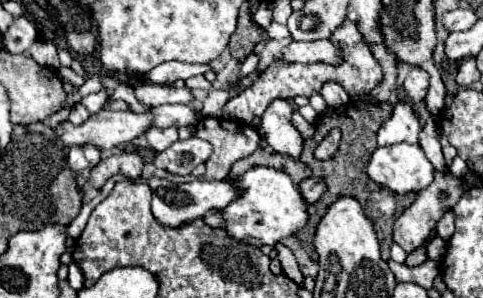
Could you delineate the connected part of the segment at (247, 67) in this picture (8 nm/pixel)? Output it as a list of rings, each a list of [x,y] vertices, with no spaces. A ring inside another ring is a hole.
[[[251,53],[243,62],[241,69],[239,71],[239,75],[237,77],[237,81],[240,80],[242,76],[246,76],[252,73],[256,69],[258,61],[259,61],[259,56],[255,53]]]

